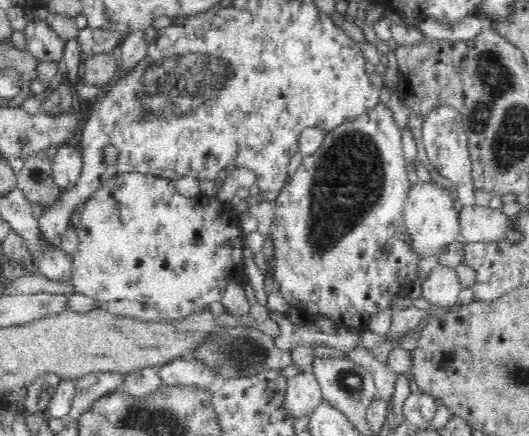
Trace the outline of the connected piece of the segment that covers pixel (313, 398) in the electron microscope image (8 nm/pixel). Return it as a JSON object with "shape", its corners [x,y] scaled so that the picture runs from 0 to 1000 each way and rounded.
{"shape":[[[565,853],[544,869],[544,883],[544,933],[561,954],[573,954],[575,947],[584,952],[612,917],[605,878],[594,856]]]}

